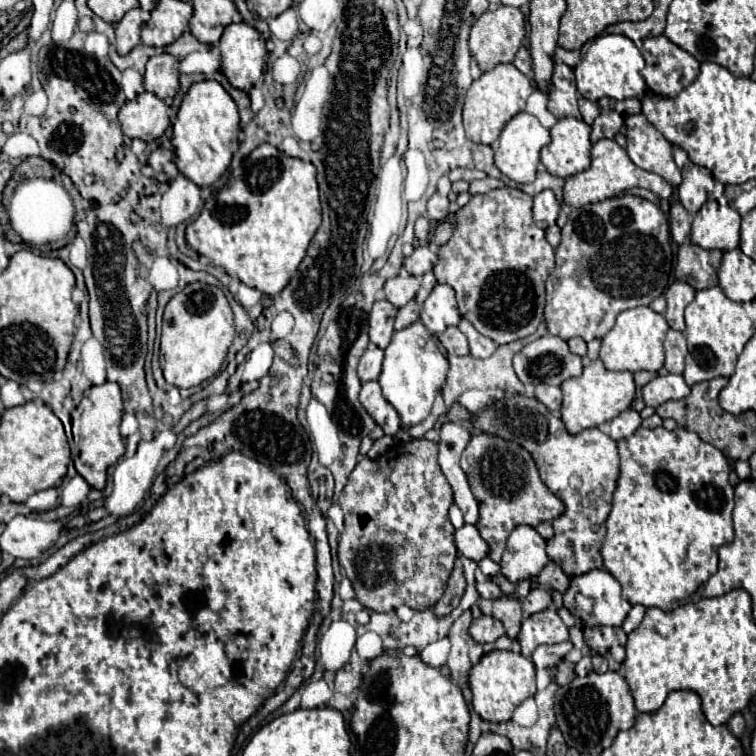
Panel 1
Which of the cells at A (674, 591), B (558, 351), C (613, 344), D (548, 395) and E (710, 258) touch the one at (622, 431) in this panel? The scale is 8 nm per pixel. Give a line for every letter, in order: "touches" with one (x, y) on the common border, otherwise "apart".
A: touches (629, 435)
B: apart
C: apart
D: apart
E: apart

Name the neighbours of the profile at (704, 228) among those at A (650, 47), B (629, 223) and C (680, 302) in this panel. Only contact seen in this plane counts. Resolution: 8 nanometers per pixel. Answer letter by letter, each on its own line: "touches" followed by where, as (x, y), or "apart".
A: apart
B: apart
C: apart

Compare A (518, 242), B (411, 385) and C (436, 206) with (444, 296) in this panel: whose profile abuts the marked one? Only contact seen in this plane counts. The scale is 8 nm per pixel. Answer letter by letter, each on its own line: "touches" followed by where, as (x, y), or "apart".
A: touches (455, 296)
B: touches (427, 329)
C: apart

